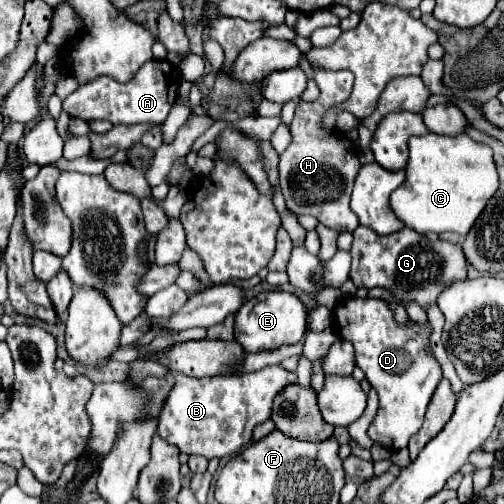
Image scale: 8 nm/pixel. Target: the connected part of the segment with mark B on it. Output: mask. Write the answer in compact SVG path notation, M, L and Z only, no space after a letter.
M279 364L249 374L215 378L189 378L185 374L177 374L175 386L161 410L157 434L167 442L177 444L185 454L199 454L207 460L233 456L251 440L253 428L271 418L275 396L291 384L297 384L297 374Z

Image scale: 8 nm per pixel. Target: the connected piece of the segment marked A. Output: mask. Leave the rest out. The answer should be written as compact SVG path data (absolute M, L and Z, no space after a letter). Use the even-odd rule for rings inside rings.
M149 60L139 68L139 72L133 76L133 80L121 84L113 80L111 76L101 76L101 80L91 80L89 84L79 86L71 96L63 100L63 110L69 112L69 116L83 118L83 120L97 120L105 118L113 124L161 124L171 106L175 104L179 90L179 74L175 66L171 66L167 60Z

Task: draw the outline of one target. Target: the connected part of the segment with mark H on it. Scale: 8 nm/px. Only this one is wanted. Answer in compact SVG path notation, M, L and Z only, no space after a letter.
M315 70L315 82L321 88L321 96L315 102L297 104L295 118L291 124L293 142L281 154L281 162L279 162L281 190L285 196L285 204L291 212L311 214L321 224L337 232L353 232L359 226L359 220L351 212L349 200L351 200L355 176L361 168L359 154L355 152L347 136L343 138L341 132L323 128L325 112L329 112L329 108L349 98L349 92L353 86L353 74L349 70L339 70L339 72Z

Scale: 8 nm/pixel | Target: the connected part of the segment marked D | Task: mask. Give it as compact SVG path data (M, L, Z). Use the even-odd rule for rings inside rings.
M369 298L341 300L333 310L333 318L335 332L355 346L357 366L365 372L369 384L379 394L379 410L367 436L391 452L407 448L409 438L421 428L427 404L441 380L439 362L425 352L431 328L419 328L417 324L411 328L399 328L389 306L383 300ZM411 366L415 366L415 370L409 370Z

